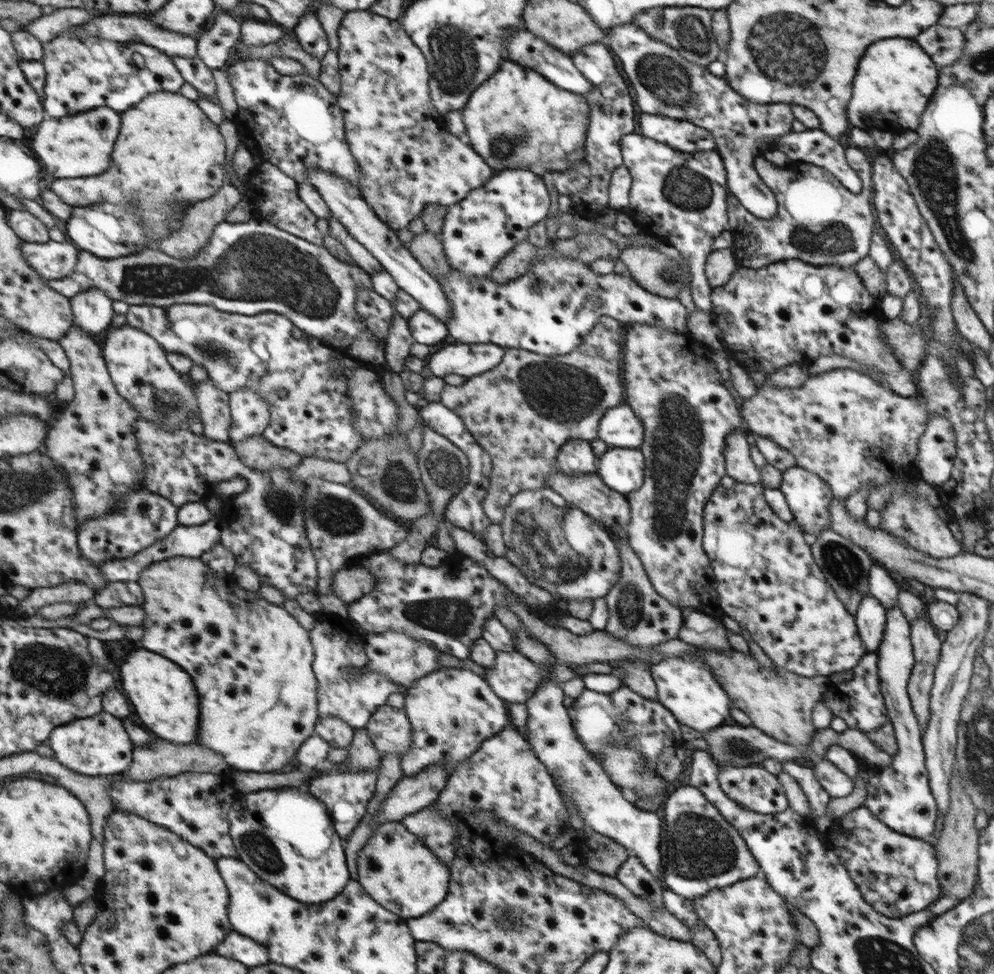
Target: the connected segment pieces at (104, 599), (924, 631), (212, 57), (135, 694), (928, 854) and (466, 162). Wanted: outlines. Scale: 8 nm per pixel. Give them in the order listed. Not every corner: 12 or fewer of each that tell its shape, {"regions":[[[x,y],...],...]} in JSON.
{"regions":[[[136,581],[111,582],[93,596],[100,607],[143,606]],[[928,618],[912,624],[916,662],[936,665],[938,630]],[[220,11],[198,37],[199,56],[228,68],[243,19]],[[139,646],[122,686],[139,718],[178,744],[196,743],[202,700],[194,676]],[[864,806],[837,819],[836,854],[888,918],[940,898],[930,843]],[[398,21],[340,35],[361,197],[390,230],[494,170],[432,104]]]}

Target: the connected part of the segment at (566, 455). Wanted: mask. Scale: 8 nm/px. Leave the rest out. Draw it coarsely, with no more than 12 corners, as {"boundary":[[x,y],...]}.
{"boundary":[[576,438],[562,444],[557,466],[566,476],[594,474],[591,443]]}

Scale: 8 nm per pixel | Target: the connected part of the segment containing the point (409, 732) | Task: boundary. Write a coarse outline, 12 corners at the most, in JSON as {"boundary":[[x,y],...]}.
{"boundary":[[384,704],[370,716],[370,733],[380,758],[401,759],[414,743],[404,708]]}

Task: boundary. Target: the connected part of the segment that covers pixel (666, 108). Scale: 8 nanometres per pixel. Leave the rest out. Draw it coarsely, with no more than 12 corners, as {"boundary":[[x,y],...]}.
{"boundary":[[635,23],[609,48],[643,113],[708,130],[729,192],[778,211],[756,159],[795,116],[758,104]]}

